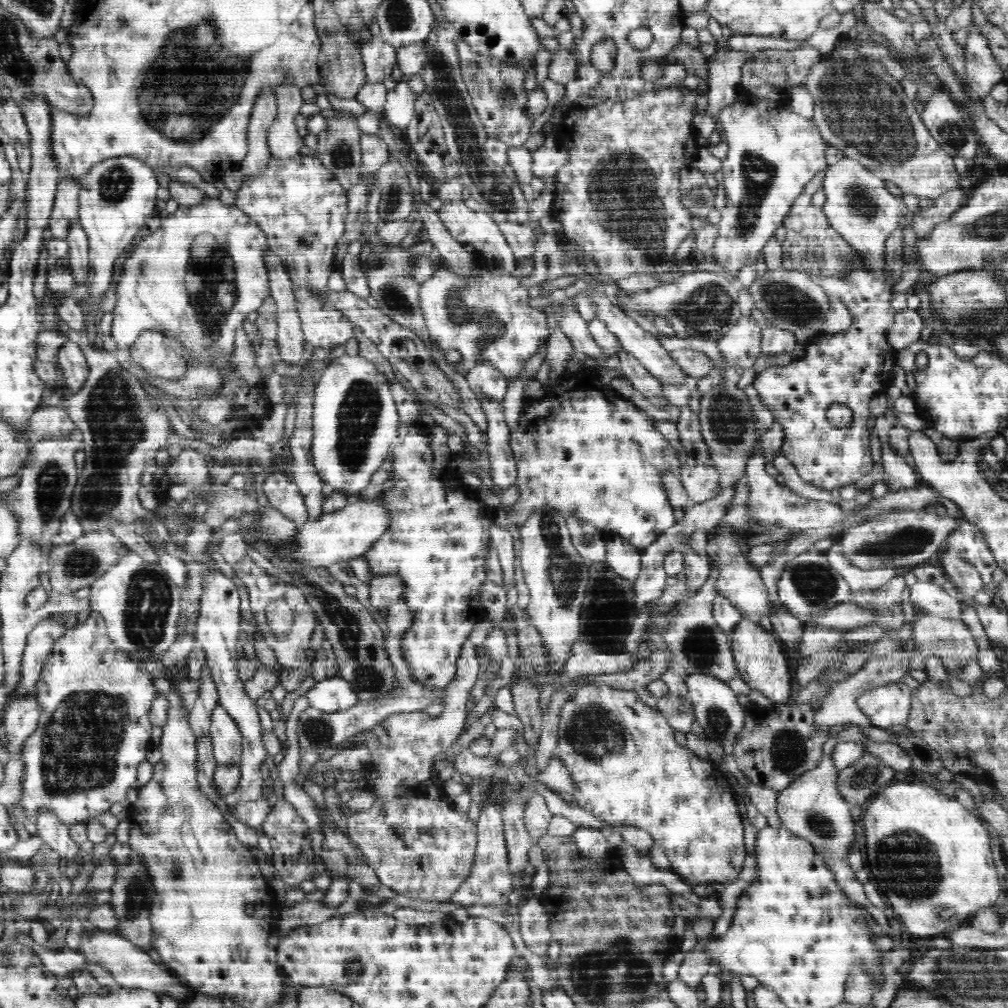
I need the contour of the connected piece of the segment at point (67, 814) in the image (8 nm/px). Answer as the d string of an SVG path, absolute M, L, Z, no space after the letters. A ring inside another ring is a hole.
M97 612L89 616L86 622L78 622L54 643L37 683L35 696L40 719L37 730L26 739L21 750L24 761L22 800L20 804L7 806L15 830L24 828L28 820L36 822L42 808L55 812L56 818L69 826L109 809L122 809L136 788L138 764L146 760L146 754L154 746L153 725L148 715L152 702L157 698L152 678L144 674L147 672L144 662L136 662L126 652L114 650L114 644L106 634L105 620Z

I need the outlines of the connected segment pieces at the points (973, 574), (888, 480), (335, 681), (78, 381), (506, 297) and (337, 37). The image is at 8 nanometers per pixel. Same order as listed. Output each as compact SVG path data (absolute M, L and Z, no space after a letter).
M940 552L940 556L943 559L941 568L949 581L957 588L958 597L964 601L973 600L984 587L977 568L955 554Z
M882 443L882 465L884 466L883 481L887 484L890 491L916 488L919 485L915 468L911 468L904 458L898 455L889 445Z
M339 676L316 681L306 696L310 707L325 713L348 710L360 703L354 688Z
M67 341L57 351L54 362L65 378L68 394L78 392L89 377L89 368L79 344Z
M448 266L436 270L426 282L420 284L418 302L422 306L429 334L437 342L438 348L444 353L450 350L460 352L461 361L456 367L463 374L467 374L478 363L488 362L490 366L498 369L506 380L517 378L526 360L535 354L538 347L546 343L550 336L544 310L540 312L528 306L528 292L520 288L520 282L514 276L508 276L508 272L476 266L475 272L461 276Z
M345 29L336 34L324 34L319 52L320 82L325 85L325 92L336 98L355 98L365 84L365 70L360 45L354 41Z

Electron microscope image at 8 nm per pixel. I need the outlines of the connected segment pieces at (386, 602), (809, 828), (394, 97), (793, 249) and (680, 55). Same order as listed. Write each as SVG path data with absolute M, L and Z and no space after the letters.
M395 574L380 576L380 578L372 577L369 583L369 597L374 612L381 614L384 610L388 610L390 604L394 604L400 596L403 596L404 587L402 579Z
M833 740L823 746L823 757L818 766L799 776L791 786L779 792L776 812L781 826L796 836L807 840L815 853L824 858L846 858L850 845L856 838L855 822L848 805L838 791L837 768L832 754L838 748Z
M407 78L397 82L386 95L384 114L387 122L398 128L407 128L415 116L416 94L408 85Z
M818 172L802 194L794 202L792 209L783 221L786 228L786 241L782 246L782 266L786 270L799 270L810 277L818 276L842 278L848 266L862 265L864 261L852 249L840 233L834 231L824 213L824 208L812 205L812 196L824 186L825 172Z
M680 43L674 46L667 54L668 62L679 62L686 67L687 72L694 73L701 77L703 81L696 88L696 94L703 95L709 91L707 83L708 76L708 57L700 51L698 46Z

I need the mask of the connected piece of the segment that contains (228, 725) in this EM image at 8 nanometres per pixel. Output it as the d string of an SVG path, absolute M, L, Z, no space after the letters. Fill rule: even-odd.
M220 702L212 712L209 735L213 744L214 758L220 766L240 764L243 737L234 718L230 717Z

